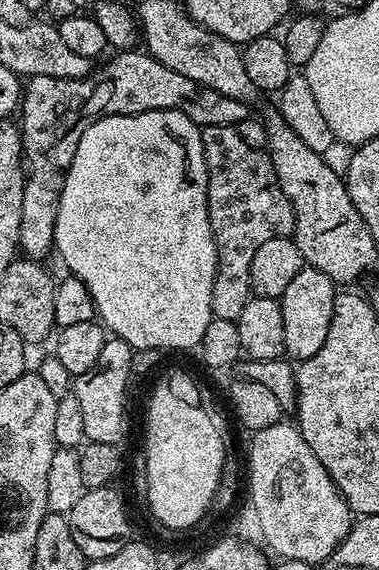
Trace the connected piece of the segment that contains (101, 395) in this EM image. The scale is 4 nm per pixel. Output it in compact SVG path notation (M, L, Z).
M108 338L97 362L85 374L74 377L73 395L81 406L85 434L90 442L122 445L127 436L127 383L133 380L130 370L132 348L118 338Z

